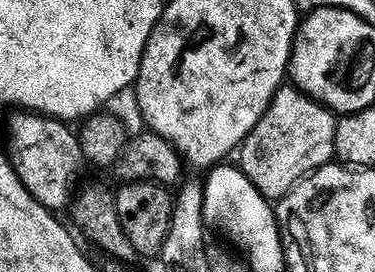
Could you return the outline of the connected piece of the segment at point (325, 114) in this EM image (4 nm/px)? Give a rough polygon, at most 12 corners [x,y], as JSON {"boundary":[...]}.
{"boundary":[[276,91],[237,165],[279,203],[336,160],[336,114]]}

